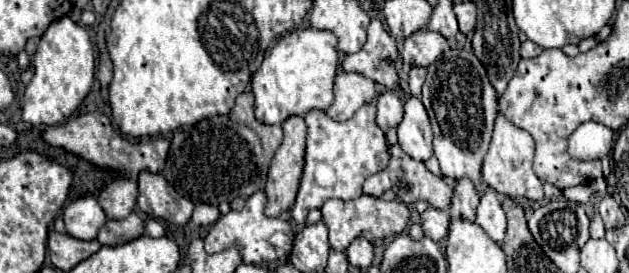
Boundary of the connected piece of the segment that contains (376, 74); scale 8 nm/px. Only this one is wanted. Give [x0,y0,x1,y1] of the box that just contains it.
[341,19,399,87]

